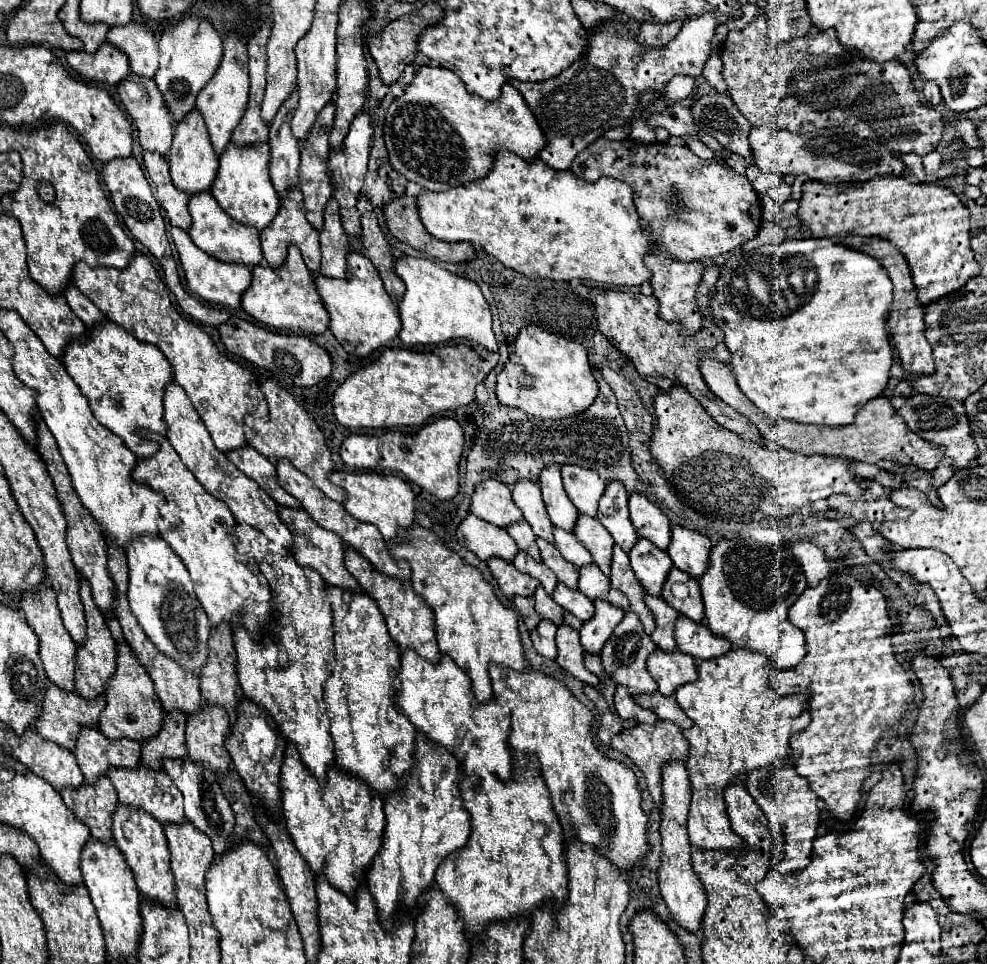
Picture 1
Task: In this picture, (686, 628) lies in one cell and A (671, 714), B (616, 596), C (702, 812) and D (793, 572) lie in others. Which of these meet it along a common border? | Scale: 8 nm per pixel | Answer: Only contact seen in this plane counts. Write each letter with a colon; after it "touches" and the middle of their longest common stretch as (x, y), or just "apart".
A: apart
B: apart
C: touches (716, 656)
D: touches (719, 635)

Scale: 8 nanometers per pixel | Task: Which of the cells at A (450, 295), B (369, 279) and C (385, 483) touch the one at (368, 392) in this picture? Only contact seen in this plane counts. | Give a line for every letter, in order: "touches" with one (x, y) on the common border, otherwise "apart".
A: touches (420, 347)
B: touches (383, 348)
C: apart

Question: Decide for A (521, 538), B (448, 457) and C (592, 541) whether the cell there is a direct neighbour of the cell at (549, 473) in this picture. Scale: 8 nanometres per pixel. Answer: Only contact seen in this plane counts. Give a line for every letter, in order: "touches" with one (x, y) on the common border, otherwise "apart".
A: apart
B: apart
C: touches (576, 520)

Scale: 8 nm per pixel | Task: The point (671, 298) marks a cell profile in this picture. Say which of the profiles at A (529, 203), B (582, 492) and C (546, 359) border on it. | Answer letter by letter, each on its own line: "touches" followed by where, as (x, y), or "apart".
A: touches (646, 265)
B: apart
C: apart

